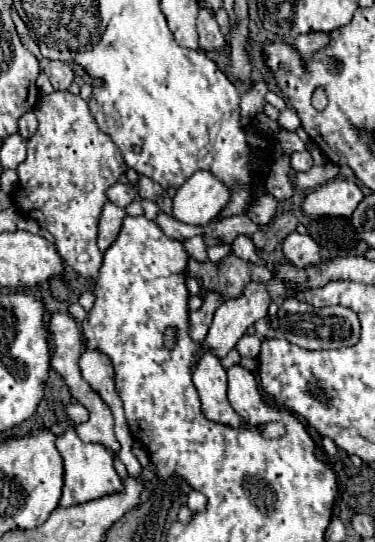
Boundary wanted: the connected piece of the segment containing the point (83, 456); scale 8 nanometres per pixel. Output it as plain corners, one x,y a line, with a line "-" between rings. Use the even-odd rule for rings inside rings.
76,428
66,430
62,436
56,438
56,448
64,460
64,488
62,488
62,500
60,506
72,506
82,504
94,498
100,498
104,494
112,494
116,490
122,490
122,480
116,474
112,466
112,452
100,444
88,444
82,442
76,434

